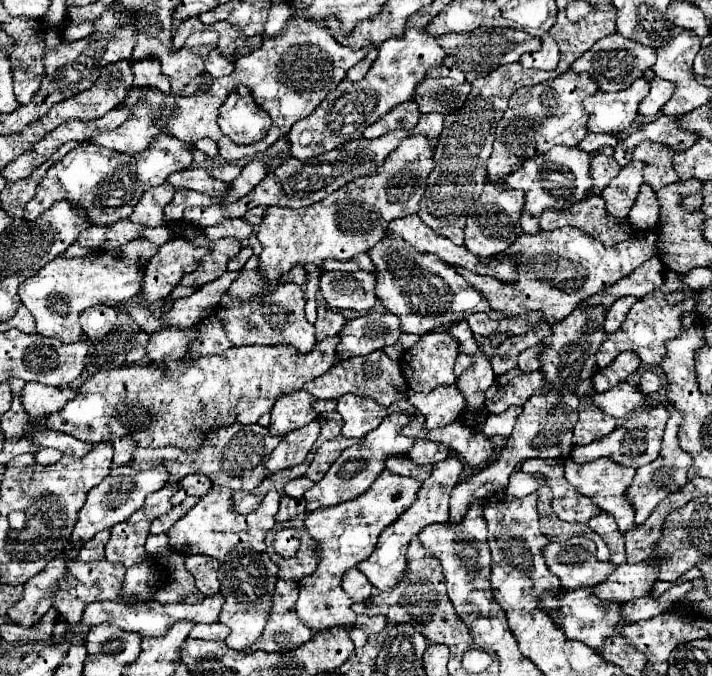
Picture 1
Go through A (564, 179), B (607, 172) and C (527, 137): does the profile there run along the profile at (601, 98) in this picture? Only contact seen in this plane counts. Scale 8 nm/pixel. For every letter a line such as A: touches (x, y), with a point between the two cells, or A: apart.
A: apart
B: apart
C: touches (587, 110)

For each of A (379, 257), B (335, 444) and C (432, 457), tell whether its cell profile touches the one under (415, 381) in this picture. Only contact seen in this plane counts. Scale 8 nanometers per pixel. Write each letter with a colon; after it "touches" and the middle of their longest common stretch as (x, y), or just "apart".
A: touches (431, 332)
B: apart
C: apart

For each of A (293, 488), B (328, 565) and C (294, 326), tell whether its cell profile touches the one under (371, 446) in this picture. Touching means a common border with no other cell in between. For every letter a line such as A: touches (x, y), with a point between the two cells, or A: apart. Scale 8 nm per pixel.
A: touches (307, 490)
B: touches (349, 500)
C: apart

